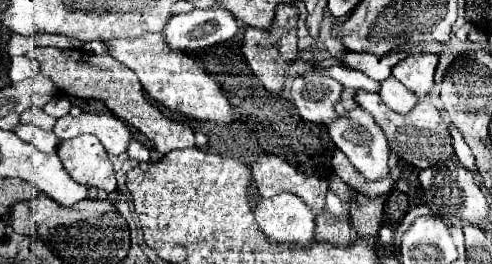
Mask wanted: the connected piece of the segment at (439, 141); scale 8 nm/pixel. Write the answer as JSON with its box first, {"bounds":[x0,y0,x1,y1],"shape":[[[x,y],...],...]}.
{"bounds":[356,90,454,168],"shape":[[[358,90],[356,100],[364,106],[366,112],[370,112],[374,116],[376,124],[382,128],[382,132],[388,138],[390,150],[396,156],[400,156],[404,162],[408,162],[408,164],[412,164],[416,168],[430,168],[430,166],[434,166],[434,164],[438,164],[442,160],[448,160],[454,154],[448,126],[444,124],[440,112],[430,102],[420,100],[408,114],[396,114],[390,108],[386,108],[386,104],[382,104],[378,94]]]}

